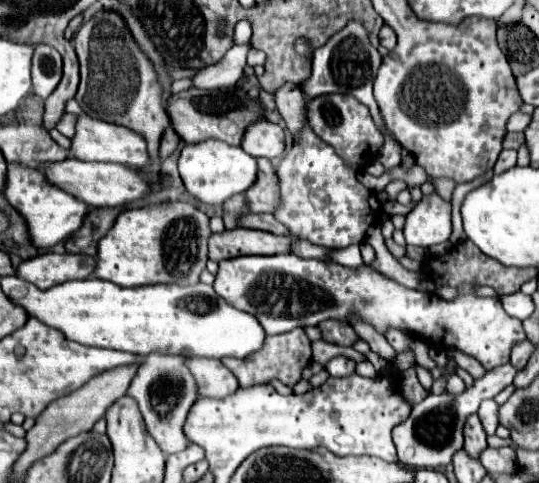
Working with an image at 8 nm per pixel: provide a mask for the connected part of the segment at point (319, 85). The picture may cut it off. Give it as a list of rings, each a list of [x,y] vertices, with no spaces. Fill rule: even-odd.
[[[350,21],[350,25],[346,25],[346,29],[342,29],[338,35],[330,37],[330,41],[322,49],[316,51],[316,55],[312,59],[312,75],[300,83],[300,89],[306,99],[314,99],[314,97],[326,95],[326,93],[346,93],[346,95],[356,97],[360,103],[364,103],[370,109],[370,115],[376,121],[378,129],[390,135],[390,131],[382,125],[382,117],[378,113],[378,105],[372,95],[372,83],[378,73],[380,61],[382,61],[382,57],[370,45],[370,41],[366,37],[366,29],[362,29],[362,25],[358,25],[356,21]]]

